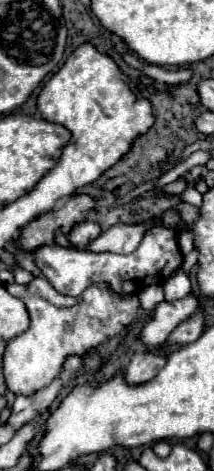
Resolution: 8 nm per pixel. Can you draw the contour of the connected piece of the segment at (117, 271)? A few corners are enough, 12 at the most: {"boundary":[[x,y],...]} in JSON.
{"boundary":[[160,226],[132,254],[44,244],[32,252],[64,296],[92,282],[118,294],[164,284],[182,266],[176,230]]}

